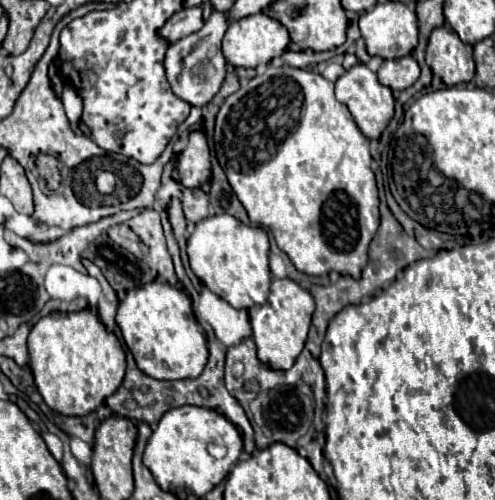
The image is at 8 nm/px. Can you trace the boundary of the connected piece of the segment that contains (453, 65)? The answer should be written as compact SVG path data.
M437 27L427 43L427 63L445 85L469 83L475 75L475 61L467 45L449 27Z

